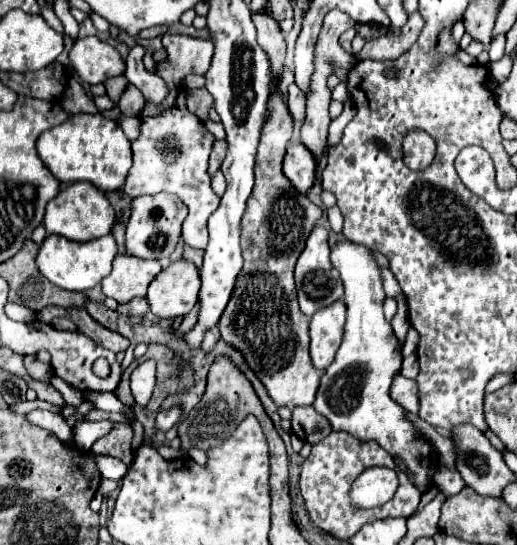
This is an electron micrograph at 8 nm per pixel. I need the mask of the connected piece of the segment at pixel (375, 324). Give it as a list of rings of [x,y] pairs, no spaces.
[[[339,242],[331,250],[331,262],[345,284],[343,300],[347,304],[347,322],[339,352],[321,378],[313,406],[329,420],[331,430],[347,432],[359,442],[377,442],[385,452],[399,458],[411,472],[417,490],[425,494],[433,486],[439,454],[431,442],[421,436],[421,430],[407,418],[407,410],[391,398],[391,384],[401,372],[401,346],[391,324],[383,316],[381,302],[385,292],[379,266],[365,246],[357,246],[353,242]]]

